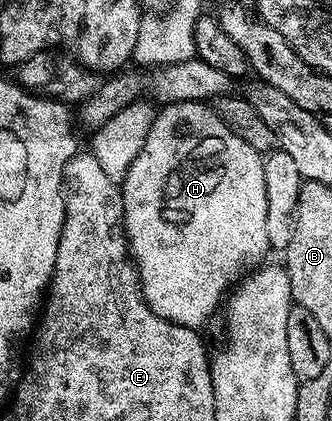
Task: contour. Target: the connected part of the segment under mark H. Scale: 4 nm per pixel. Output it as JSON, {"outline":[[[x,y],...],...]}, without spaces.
{"outline":[[[197,100],[164,105],[154,115],[151,131],[147,133],[147,138],[143,142],[143,150],[139,150],[139,158],[135,158],[135,162],[131,162],[119,187],[125,226],[125,243],[129,246],[132,267],[135,272],[137,268],[137,276],[141,279],[142,293],[140,292],[140,295],[143,297],[145,305],[155,314],[159,314],[159,318],[170,320],[179,326],[200,329],[201,324],[207,323],[209,315],[216,310],[217,303],[219,303],[219,308],[230,289],[242,277],[254,271],[266,259],[266,257],[264,258],[265,251],[270,251],[271,245],[267,238],[267,192],[263,190],[262,153],[251,150],[251,146],[247,146],[247,142],[243,142],[243,138],[231,134],[231,130],[227,130],[227,126],[208,103]]]}

